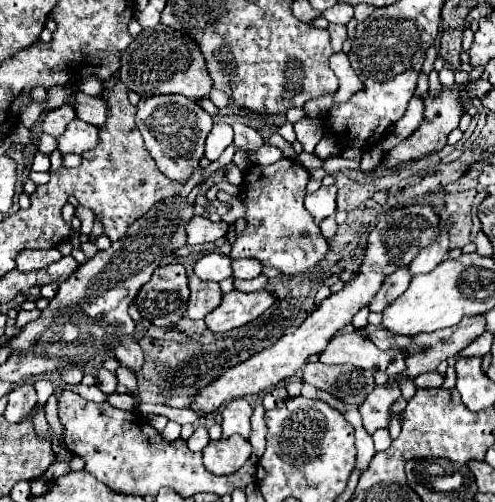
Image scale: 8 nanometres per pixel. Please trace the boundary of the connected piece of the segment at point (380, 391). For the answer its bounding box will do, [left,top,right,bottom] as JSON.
[360,383,400,435]

